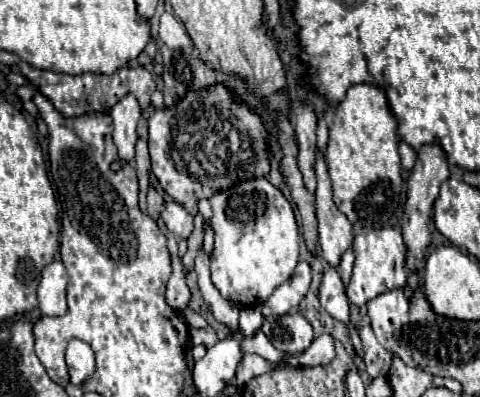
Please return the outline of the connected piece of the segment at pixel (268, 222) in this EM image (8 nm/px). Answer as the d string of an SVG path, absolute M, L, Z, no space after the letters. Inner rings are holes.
M254 178L214 194L210 204L214 210L212 230L216 238L210 256L214 286L220 290L222 298L238 308L266 302L276 286L292 276L298 264L300 234L290 202L266 178ZM240 216L250 216L250 220L242 222Z

